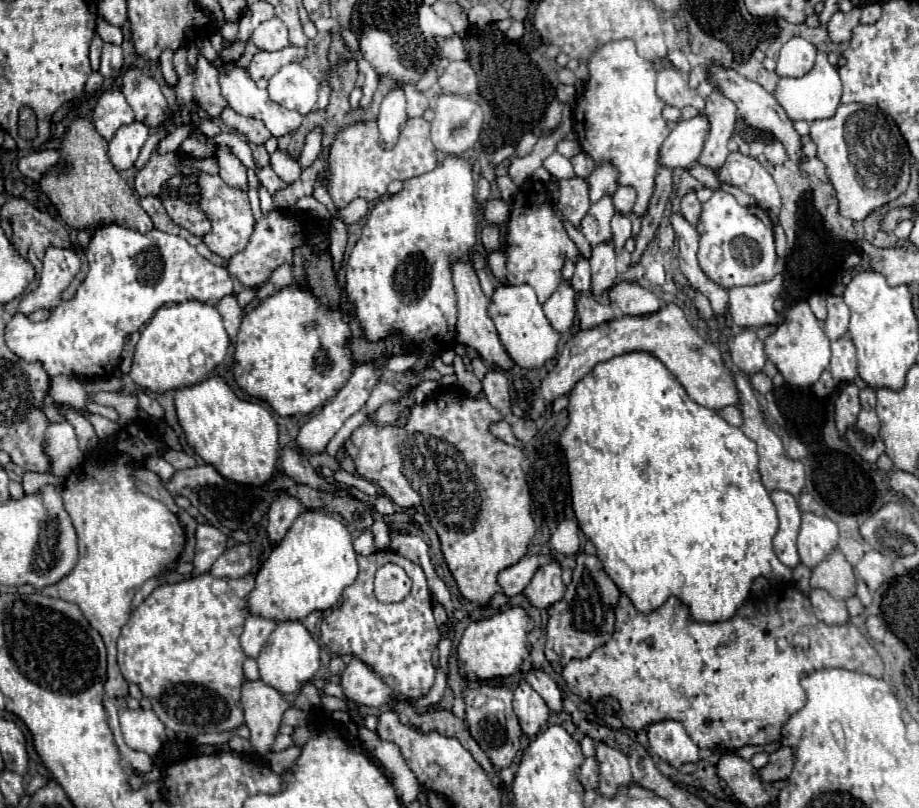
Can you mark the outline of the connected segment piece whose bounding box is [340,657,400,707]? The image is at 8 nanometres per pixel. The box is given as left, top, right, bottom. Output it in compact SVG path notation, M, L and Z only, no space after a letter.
M352 659L348 667L342 673L342 691L346 701L352 701L354 705L366 705L366 707L380 707L384 703L392 703L400 695L394 693L384 681L372 673L360 659Z

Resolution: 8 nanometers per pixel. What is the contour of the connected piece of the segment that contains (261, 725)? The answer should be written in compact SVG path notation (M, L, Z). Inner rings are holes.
M244 681L242 709L246 727L250 729L252 749L260 755L266 755L274 745L288 703L274 687L262 681Z

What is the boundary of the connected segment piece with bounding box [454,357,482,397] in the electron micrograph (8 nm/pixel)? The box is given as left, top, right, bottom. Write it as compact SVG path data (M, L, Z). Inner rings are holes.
M460 357L454 359L454 369L456 369L456 375L458 375L458 383L462 385L462 391L464 391L466 395L476 397L478 393L482 393L482 383L480 383L472 373L466 373Z

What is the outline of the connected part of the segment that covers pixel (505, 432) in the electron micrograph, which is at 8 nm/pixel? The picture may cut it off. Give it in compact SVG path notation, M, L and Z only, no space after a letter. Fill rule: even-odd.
M494 421L494 425L490 425L490 433L494 433L494 437L498 437L500 441L522 447L522 443L514 437L514 433L512 433L512 429L510 429L510 425L506 421Z

